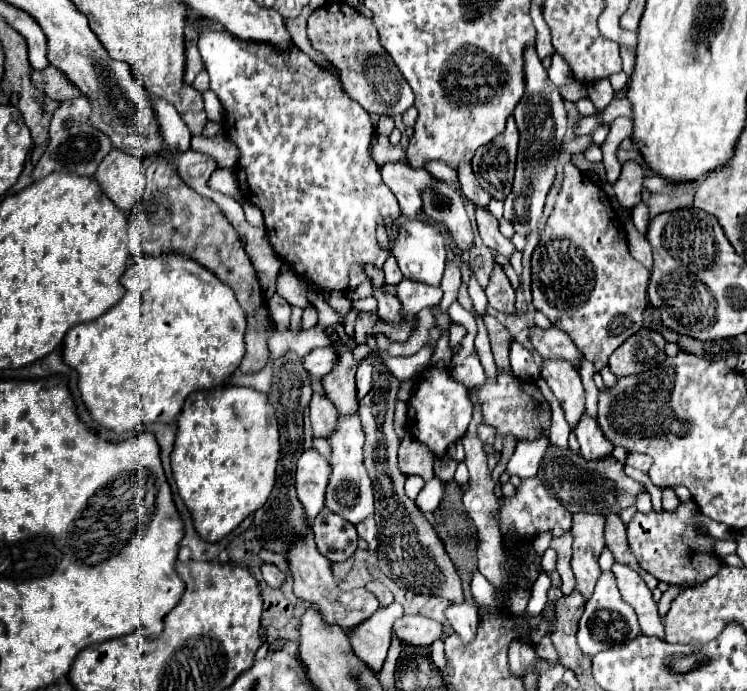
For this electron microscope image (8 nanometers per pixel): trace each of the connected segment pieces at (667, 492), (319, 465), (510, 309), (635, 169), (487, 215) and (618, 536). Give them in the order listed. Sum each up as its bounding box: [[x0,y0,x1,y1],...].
[[662,488,680,510],[294,450,330,522],[486,268,516,314],[614,160,646,208],[476,206,514,258],[606,512,638,568]]

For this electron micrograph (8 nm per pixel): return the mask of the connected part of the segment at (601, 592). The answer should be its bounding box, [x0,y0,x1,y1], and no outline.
[578,572,640,656]

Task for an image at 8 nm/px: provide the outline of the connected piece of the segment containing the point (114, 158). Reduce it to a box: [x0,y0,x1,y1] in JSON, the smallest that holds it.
[94,150,144,212]

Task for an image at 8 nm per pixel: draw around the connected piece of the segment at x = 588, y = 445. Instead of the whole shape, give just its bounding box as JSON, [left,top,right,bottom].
[574,412,612,460]

